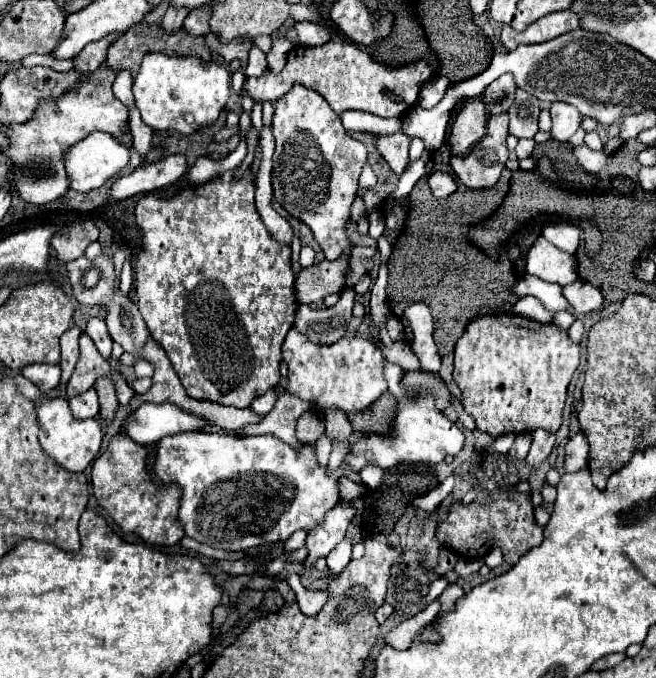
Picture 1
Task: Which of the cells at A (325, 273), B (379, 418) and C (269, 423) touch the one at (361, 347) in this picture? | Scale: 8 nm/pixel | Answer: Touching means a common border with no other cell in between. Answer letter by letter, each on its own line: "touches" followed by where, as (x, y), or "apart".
A: apart
B: touches (368, 407)
C: touches (299, 396)

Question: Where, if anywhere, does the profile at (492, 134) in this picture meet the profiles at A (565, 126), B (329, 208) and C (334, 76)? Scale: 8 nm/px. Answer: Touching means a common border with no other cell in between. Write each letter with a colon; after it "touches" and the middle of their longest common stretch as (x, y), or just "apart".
A: apart
B: apart
C: apart

